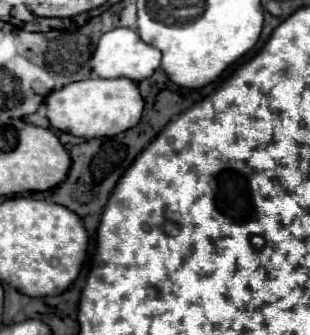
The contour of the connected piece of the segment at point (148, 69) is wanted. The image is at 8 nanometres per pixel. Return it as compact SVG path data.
M114 28L110 32L106 32L100 42L98 48L92 56L92 70L98 78L130 78L134 82L142 82L146 78L150 78L160 66L160 50L142 42L142 38L138 36L136 30L132 28Z

